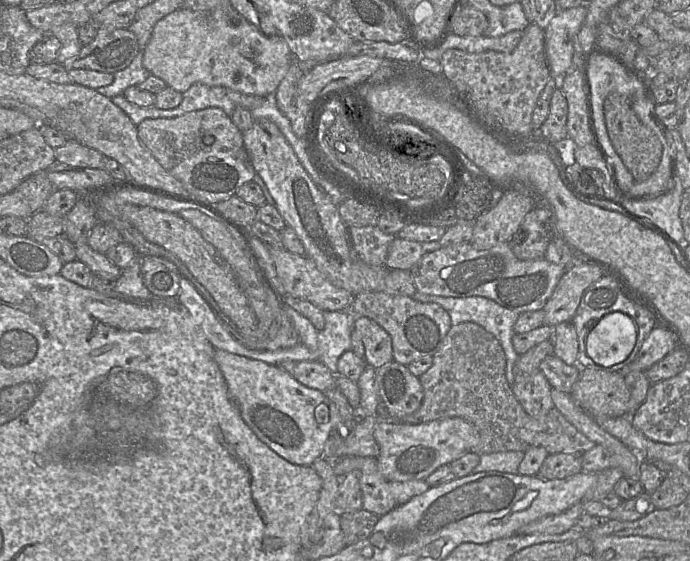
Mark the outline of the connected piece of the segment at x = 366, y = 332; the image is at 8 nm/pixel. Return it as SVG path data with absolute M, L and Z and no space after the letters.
M355 317L354 329L362 339L367 366L380 368L394 360L390 335L373 320Z

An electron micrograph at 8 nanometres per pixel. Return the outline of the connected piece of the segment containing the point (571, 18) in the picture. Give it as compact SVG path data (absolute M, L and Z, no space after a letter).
M587 5L558 11L544 30L546 60L557 89L562 89L562 79L572 67L574 38L583 26L587 13Z

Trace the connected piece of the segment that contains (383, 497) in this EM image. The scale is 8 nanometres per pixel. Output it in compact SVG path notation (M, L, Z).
M347 456L335 460L332 464L338 477L344 477L354 470L360 472L362 507L380 517L430 488L425 480L389 481L385 479L374 457Z

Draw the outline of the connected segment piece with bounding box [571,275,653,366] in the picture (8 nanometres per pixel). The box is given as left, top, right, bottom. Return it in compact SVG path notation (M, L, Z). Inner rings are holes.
M610 276L601 277L599 280L590 285L582 295L580 304L573 316L571 322L576 328L579 342L578 361L582 363L582 359L586 357L585 340L591 328L606 314L611 312L622 312L628 315L637 326L637 339L635 346L629 355L628 359L624 362L624 366L633 361L639 349L641 348L644 340L653 329L653 319L651 314L644 307L633 303L621 294L618 289L616 281Z

